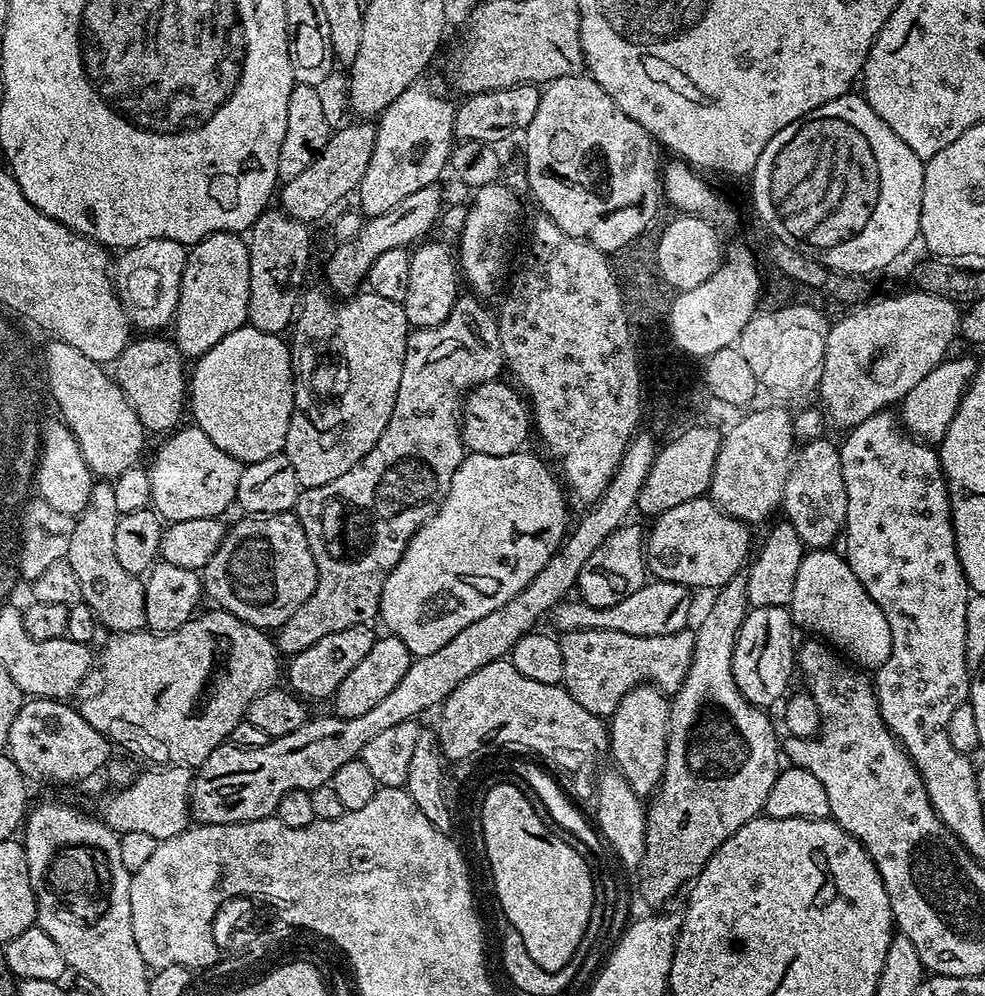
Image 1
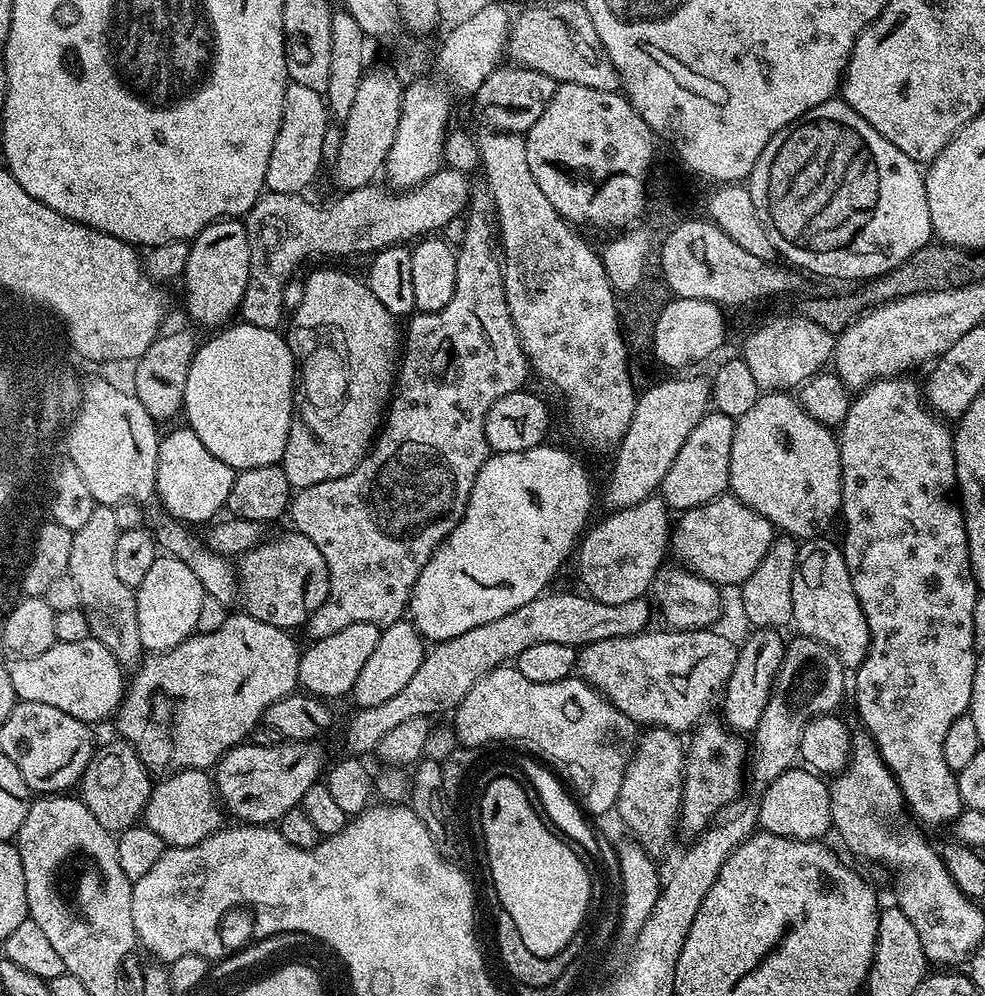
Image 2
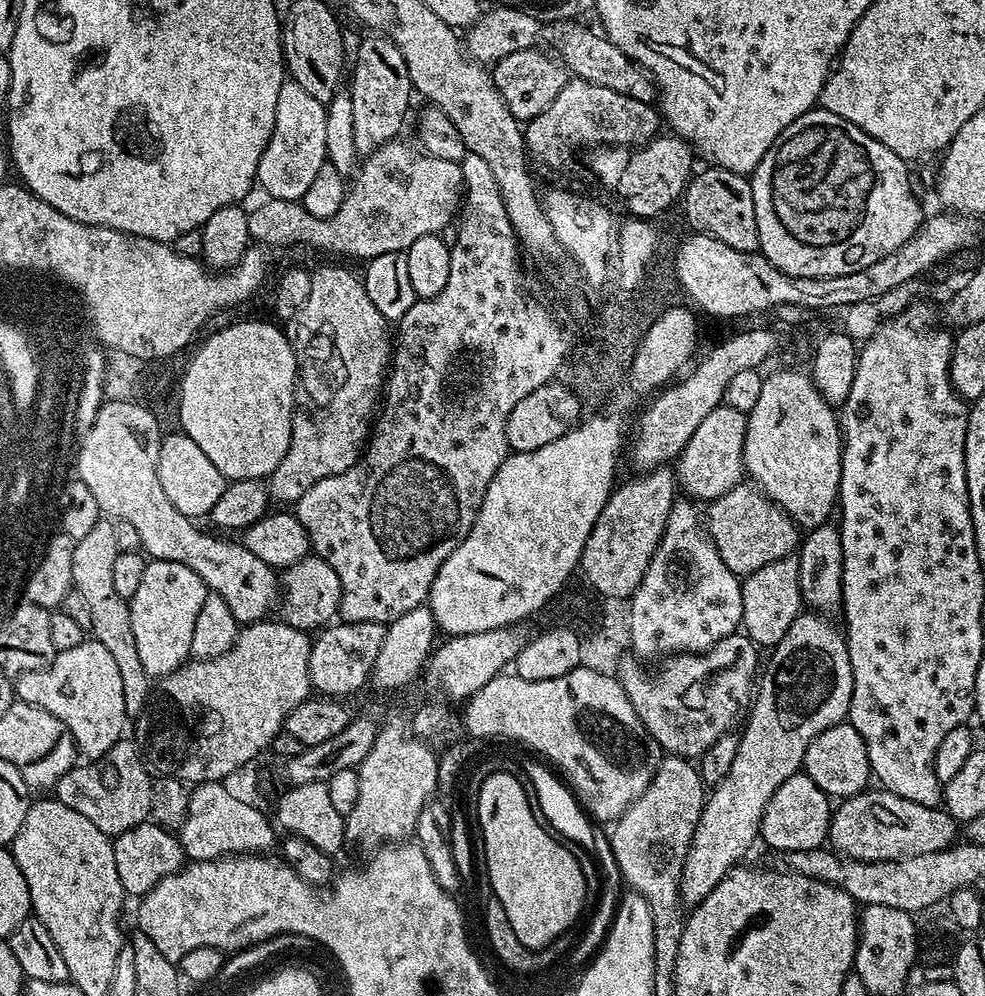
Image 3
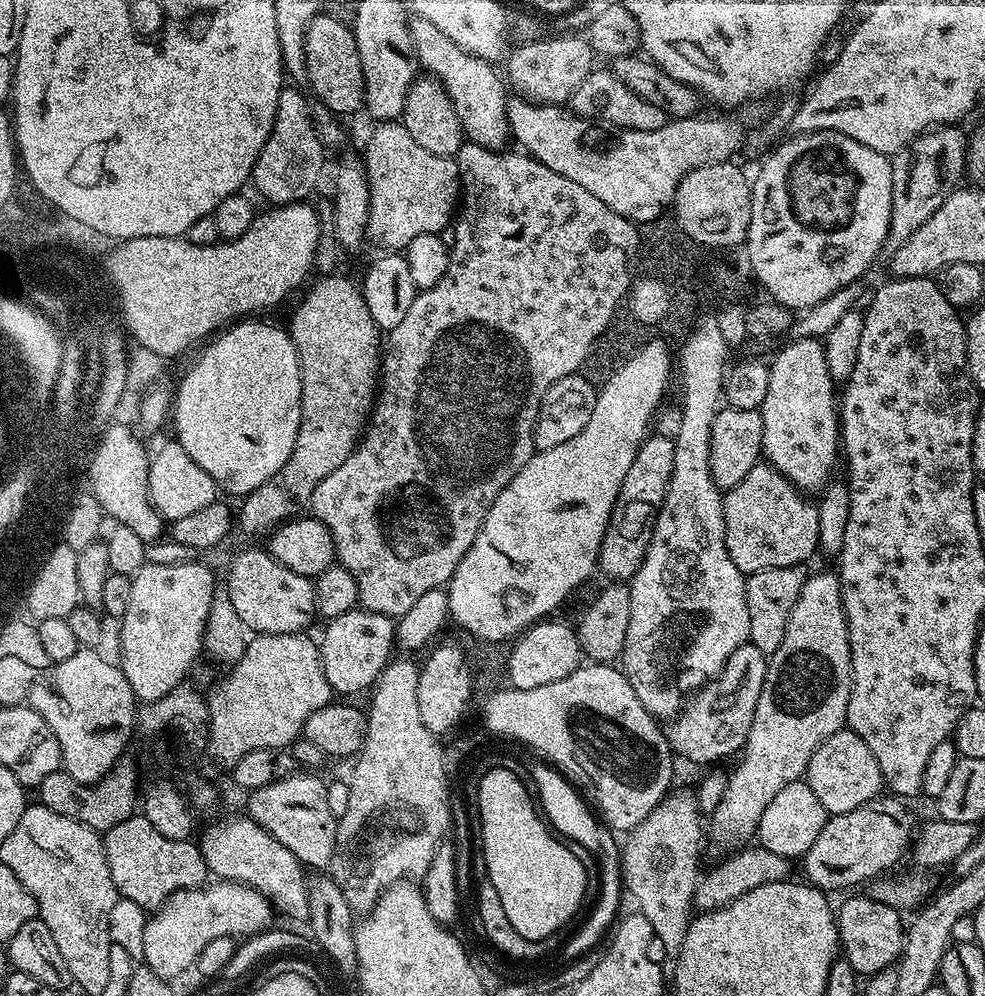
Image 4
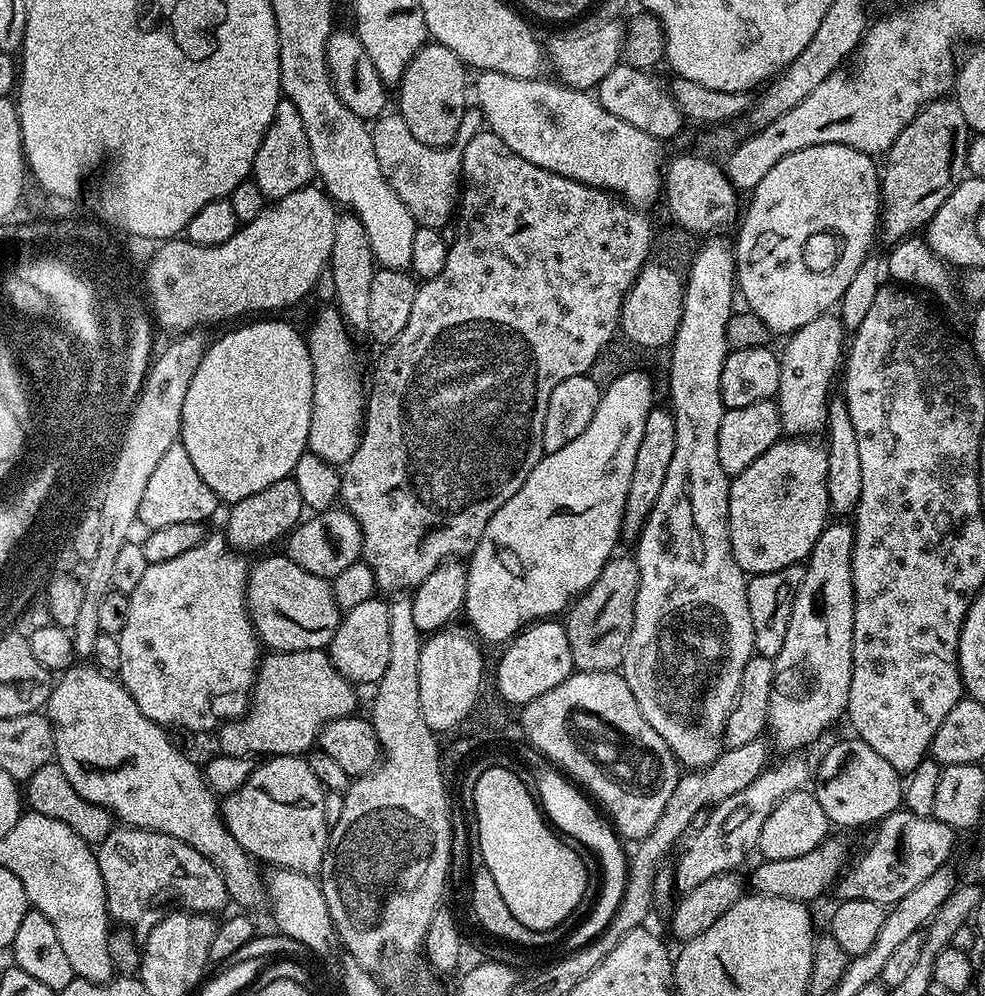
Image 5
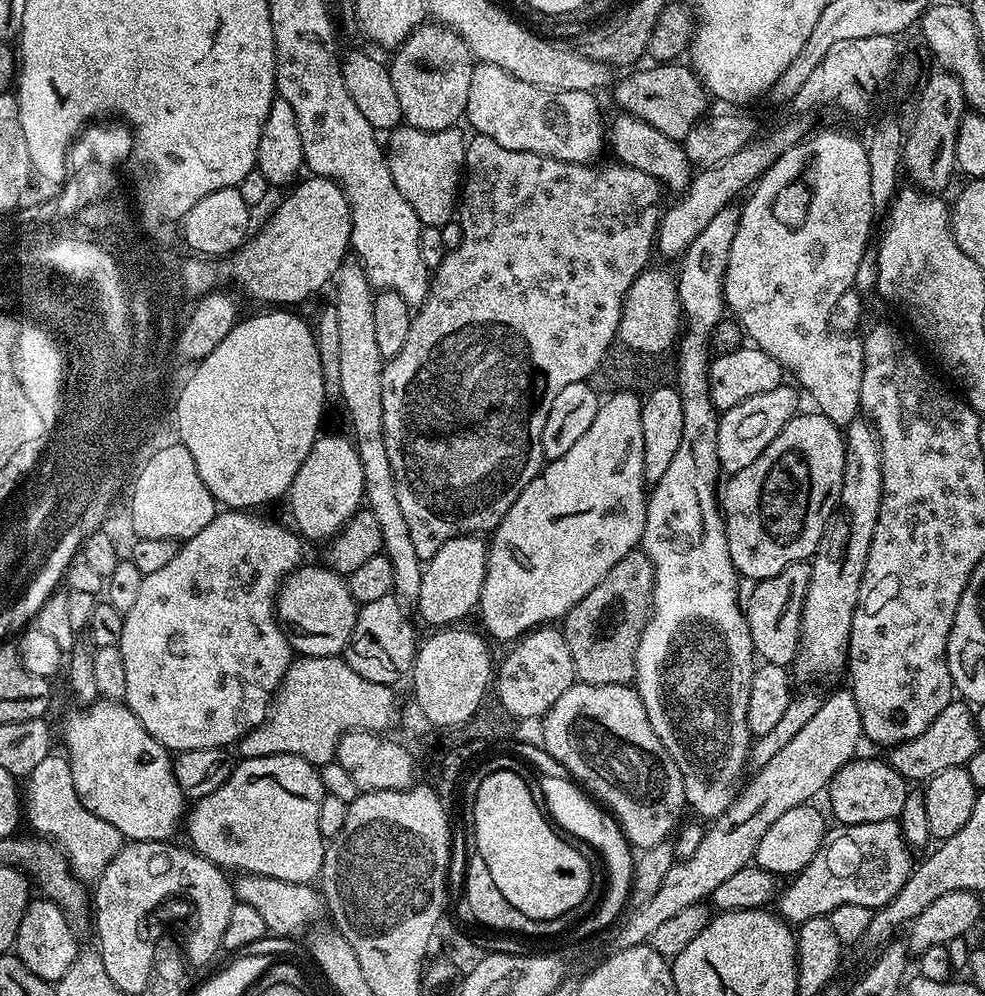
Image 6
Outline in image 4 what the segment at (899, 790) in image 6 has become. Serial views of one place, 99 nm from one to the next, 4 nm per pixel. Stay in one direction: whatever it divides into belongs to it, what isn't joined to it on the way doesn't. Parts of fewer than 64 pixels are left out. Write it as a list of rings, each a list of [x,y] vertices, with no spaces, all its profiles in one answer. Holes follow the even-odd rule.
[[[847,726],[830,734],[830,738],[814,750],[808,763],[806,783],[810,790],[814,790],[818,802],[822,802],[829,816],[858,810],[858,806],[876,799],[886,788],[878,758],[870,754],[870,746],[866,746],[866,742],[862,742],[862,738],[858,738],[858,734]]]

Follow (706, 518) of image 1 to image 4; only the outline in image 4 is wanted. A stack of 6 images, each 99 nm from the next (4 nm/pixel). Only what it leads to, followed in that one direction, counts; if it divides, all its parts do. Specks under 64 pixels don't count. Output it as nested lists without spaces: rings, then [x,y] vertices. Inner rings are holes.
[[[755,464],[738,482],[738,486],[727,489],[724,498],[724,525],[726,526],[726,550],[734,558],[734,566],[745,574],[758,570],[770,570],[774,566],[794,566],[804,564],[812,555],[817,555],[820,547],[818,538],[818,510],[811,499],[805,498],[800,489],[794,487],[782,473],[771,464]]]

